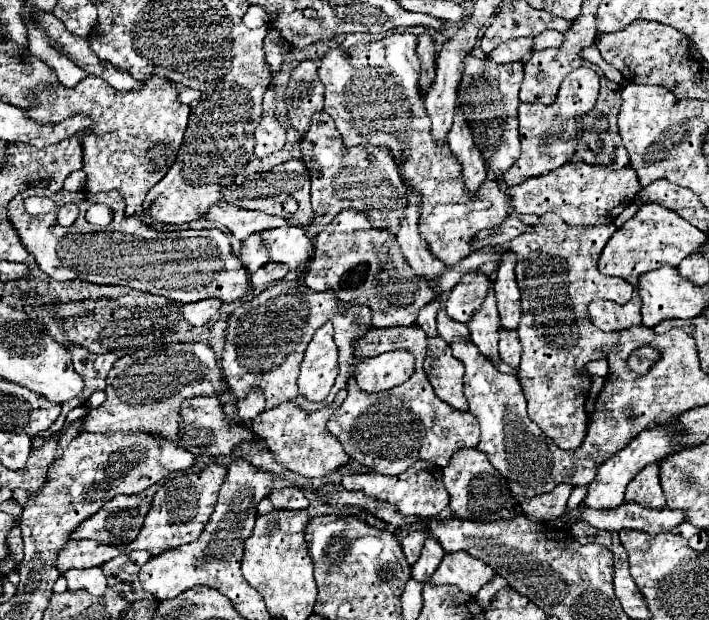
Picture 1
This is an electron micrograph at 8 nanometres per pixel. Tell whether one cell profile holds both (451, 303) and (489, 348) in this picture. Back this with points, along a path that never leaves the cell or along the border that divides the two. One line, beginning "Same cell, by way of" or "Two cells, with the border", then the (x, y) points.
Two cells, with the border (467, 323), (477, 313), (479, 307), (482, 307), (486, 296), (492, 288)

